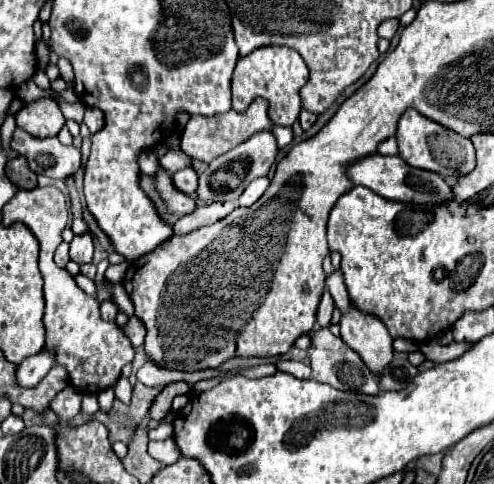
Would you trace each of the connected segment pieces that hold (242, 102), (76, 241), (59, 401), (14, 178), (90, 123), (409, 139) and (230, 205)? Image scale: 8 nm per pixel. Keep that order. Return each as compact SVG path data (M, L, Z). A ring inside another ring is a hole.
M264 45L250 55L238 59L232 75L232 107L234 111L246 111L256 97L264 97L270 103L270 119L274 125L292 127L302 109L298 91L308 81L308 67L298 51L280 45Z
M82 233L82 235L76 235L72 241L70 241L70 259L76 261L76 263L90 263L92 261L92 253L94 253L94 243L92 243L92 237L90 233Z
M68 385L62 393L58 393L52 399L50 409L56 411L60 415L60 419L68 421L68 419L72 419L74 415L80 413L80 403L82 403L82 391L78 391L76 387Z
M20 155L12 157L6 165L6 173L8 173L8 179L12 183L16 183L20 189L30 189L30 187L36 187L36 173L30 171L26 159L22 159Z
M87 107L83 122L87 125L90 132L94 134L104 127L104 114L98 108Z
M408 109L398 123L398 131L396 131L396 141L398 141L398 151L400 157L410 163L412 167L418 169L426 169L426 171L434 171L442 177L448 175L466 175L476 167L476 157L474 157L474 145L470 139L422 117L418 111Z
M226 201L226 203L206 203L200 205L194 213L186 215L184 225L174 225L174 233L176 235L186 235L202 225L212 225L220 219L224 219L228 213L232 213L236 209L234 201Z

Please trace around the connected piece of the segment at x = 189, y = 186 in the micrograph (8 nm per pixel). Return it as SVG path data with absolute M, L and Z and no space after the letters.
M192 167L180 169L180 171L172 173L170 177L172 177L174 187L178 187L178 191L182 191L182 193L186 193L186 195L190 195L190 197L194 195L194 191L196 191L196 187L198 187L198 177L196 177L196 173L194 173Z

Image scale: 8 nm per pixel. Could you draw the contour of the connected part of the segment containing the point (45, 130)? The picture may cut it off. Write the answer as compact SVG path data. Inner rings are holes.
M52 97L36 99L16 113L16 125L34 137L54 137L64 127L64 115Z

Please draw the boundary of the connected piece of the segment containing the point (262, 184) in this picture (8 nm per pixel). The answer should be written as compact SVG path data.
M268 177L254 179L254 181L244 189L244 193L240 195L238 203L240 203L242 207L250 207L252 203L256 203L256 201L264 195L264 191L268 189L268 185L270 185L270 179L268 179Z

